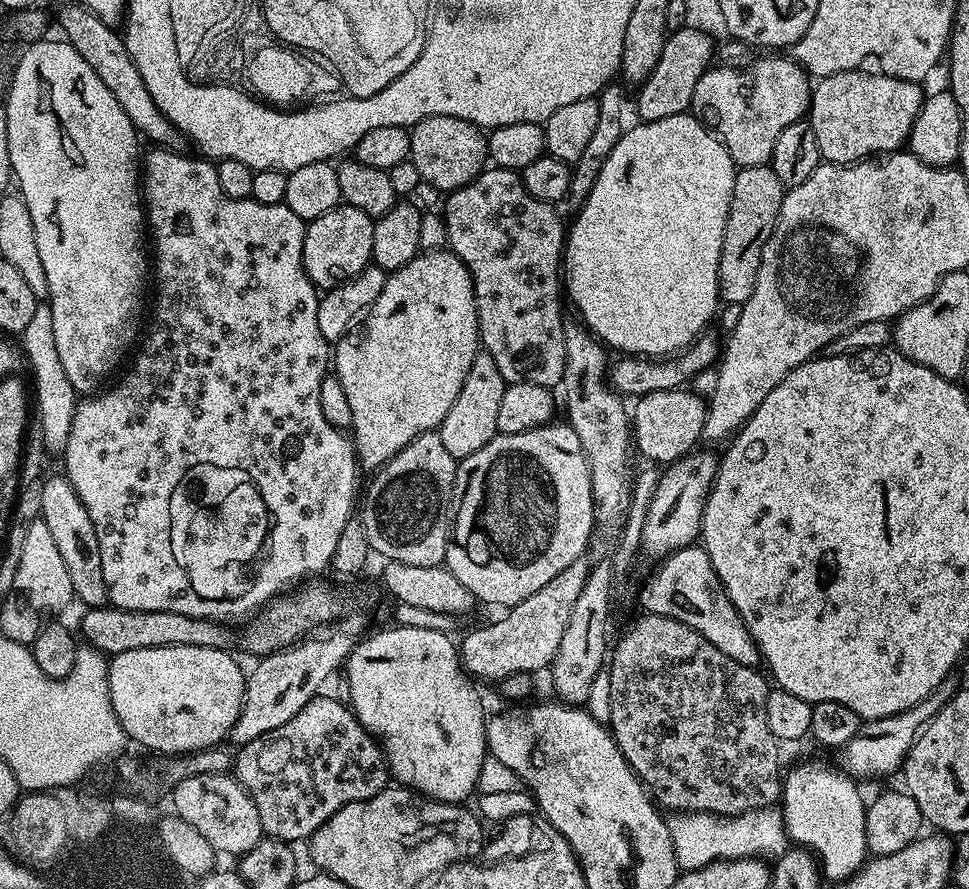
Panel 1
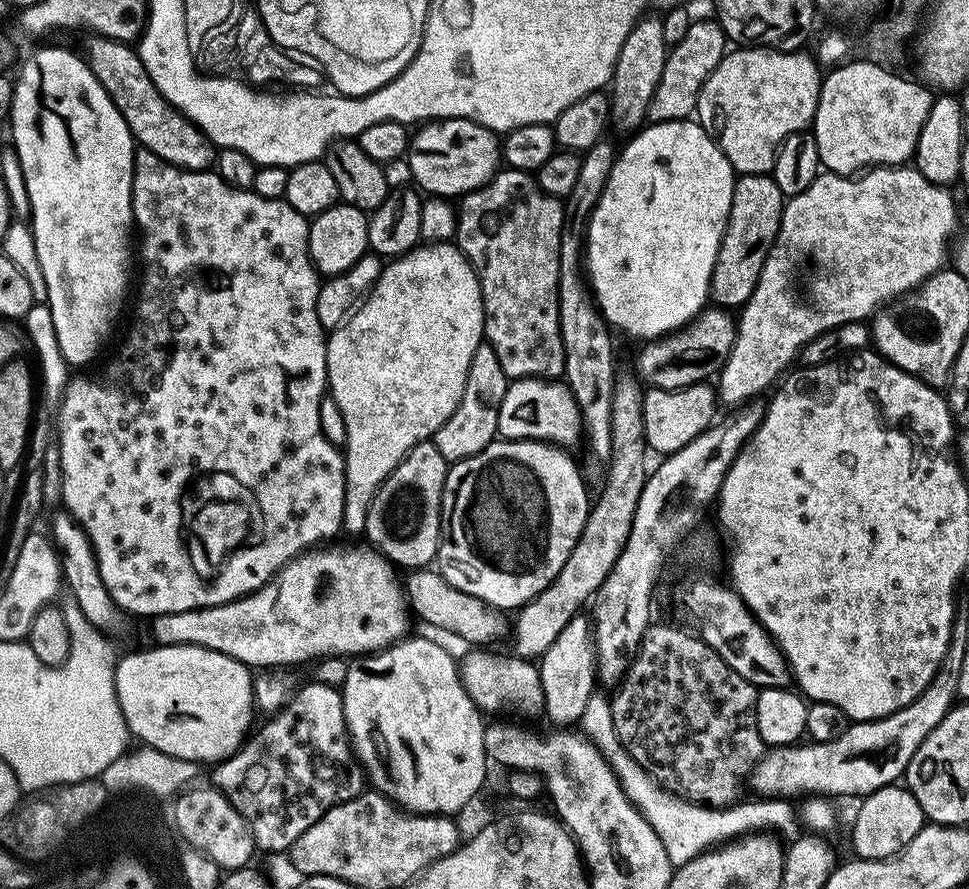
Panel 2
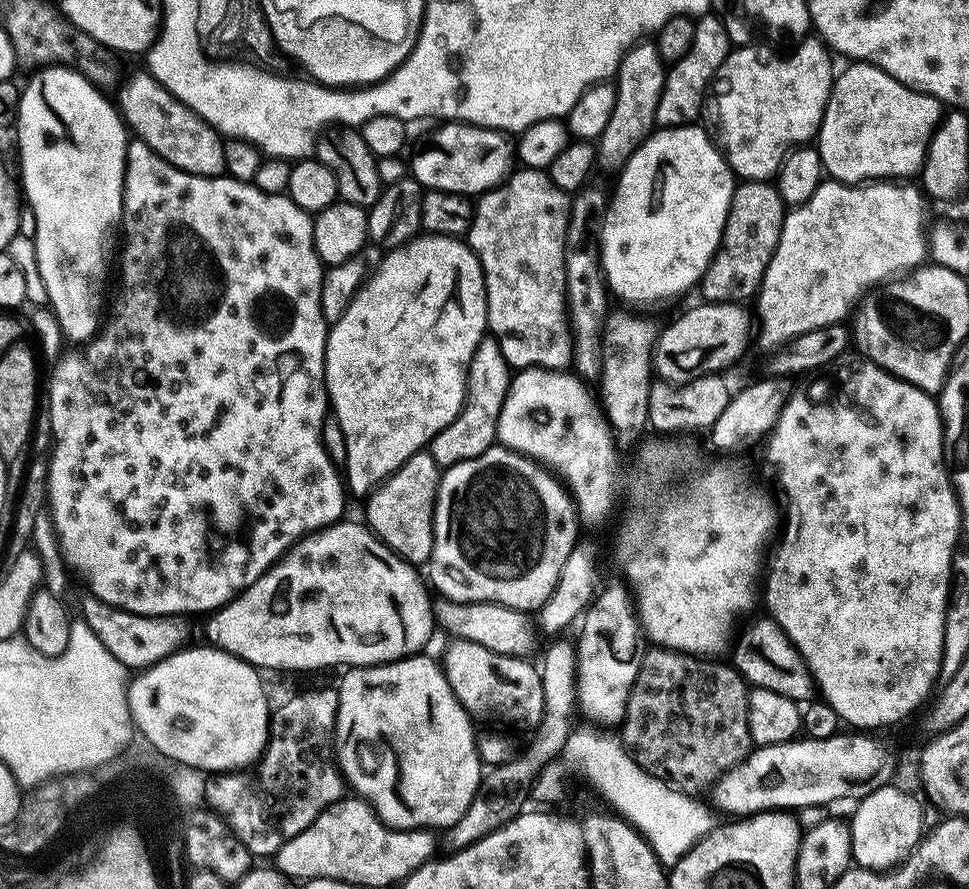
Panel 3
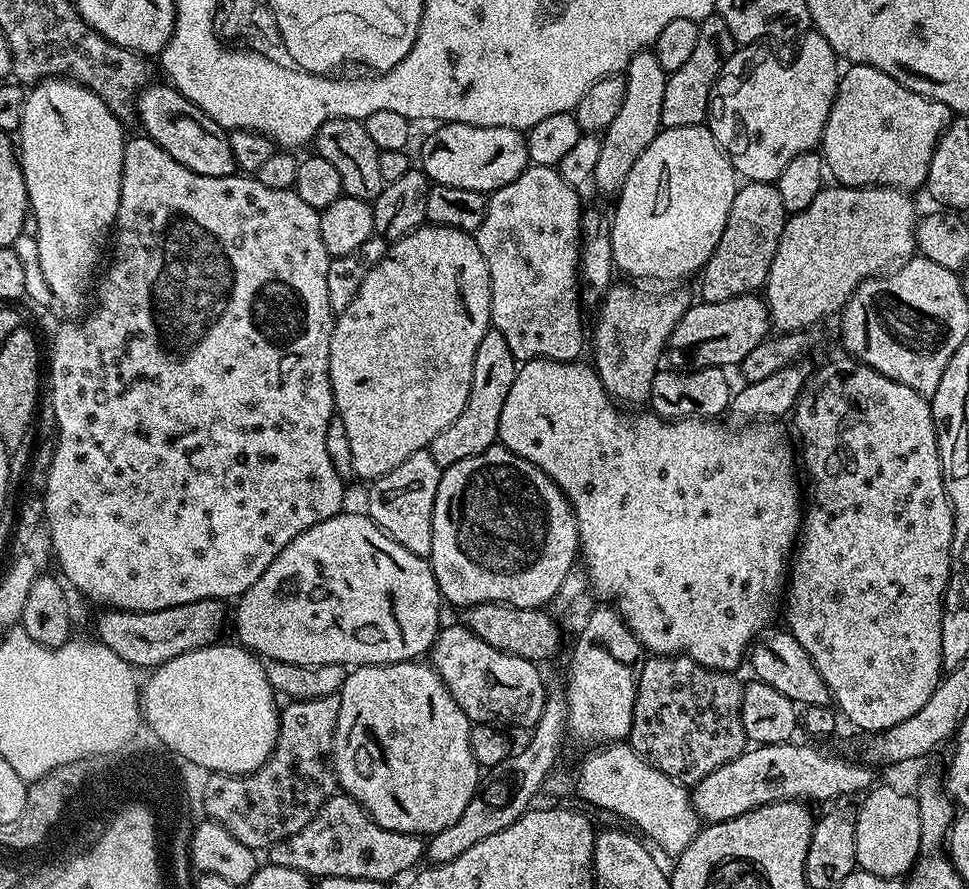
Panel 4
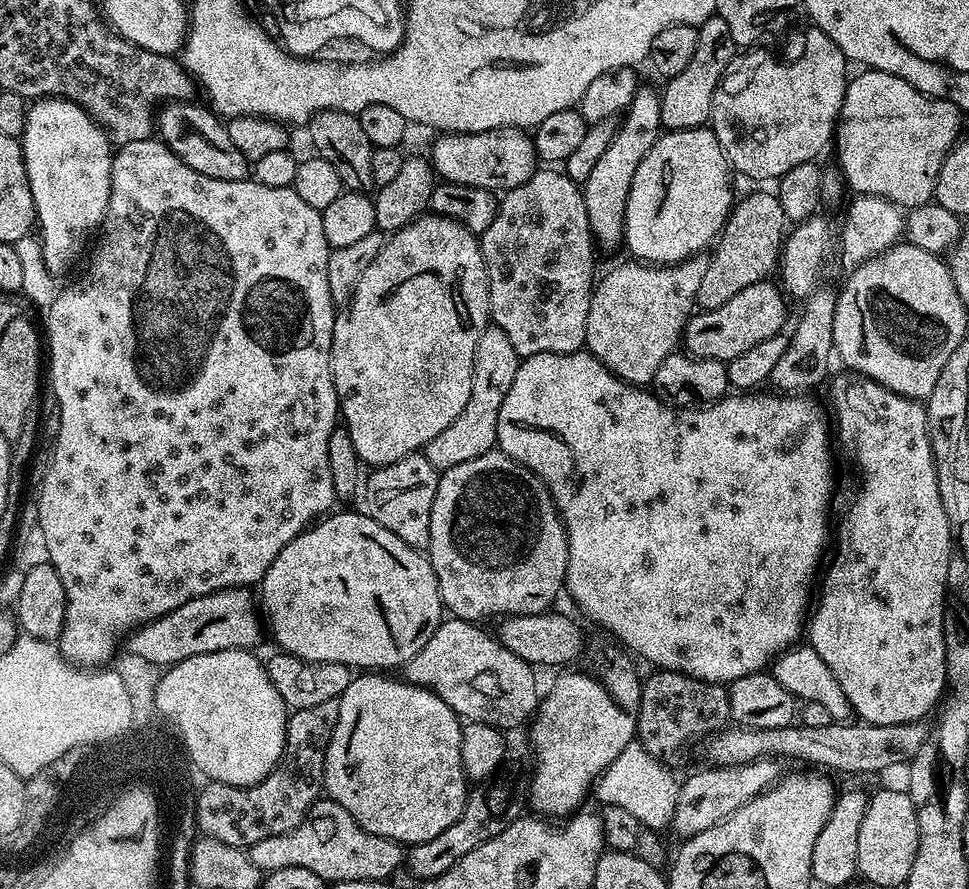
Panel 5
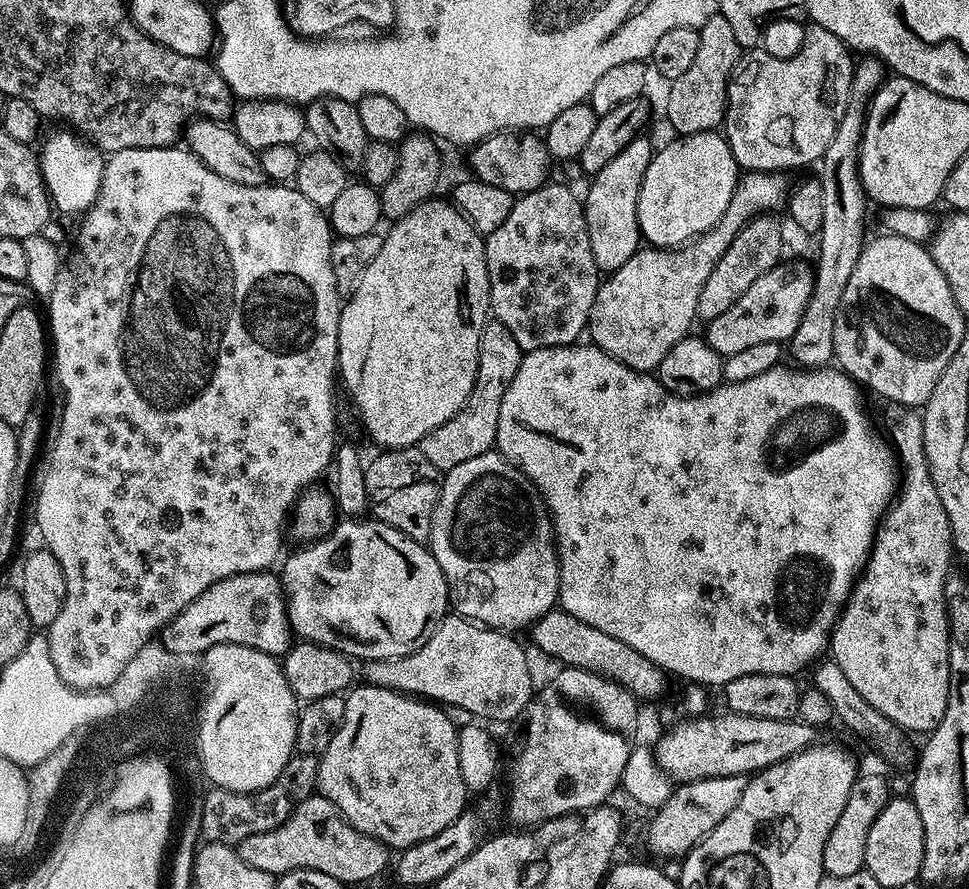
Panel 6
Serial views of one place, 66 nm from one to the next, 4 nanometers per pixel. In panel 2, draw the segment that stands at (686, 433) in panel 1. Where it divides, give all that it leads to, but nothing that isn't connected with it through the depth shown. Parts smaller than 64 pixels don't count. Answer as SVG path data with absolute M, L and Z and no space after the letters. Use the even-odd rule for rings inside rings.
M711 383L691 384L678 390L662 390L649 387L643 393L642 418L644 419L644 441L654 453L671 454L682 450L694 438L713 427L718 409L718 392Z

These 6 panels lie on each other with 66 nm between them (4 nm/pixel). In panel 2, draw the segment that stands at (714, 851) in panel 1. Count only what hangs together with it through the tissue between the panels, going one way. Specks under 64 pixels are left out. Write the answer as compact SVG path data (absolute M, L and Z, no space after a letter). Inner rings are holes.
M592 728L590 739L616 771L628 799L636 805L646 822L654 826L658 838L662 838L662 846L666 846L666 854L674 866L690 862L706 851L749 834L780 834L776 832L788 832L792 828L792 808L787 799L745 799L726 808L706 808L703 804L691 804L661 788L657 780L653 780L646 770L642 770L642 766L638 766L638 762L634 762L631 754L621 746L616 733L608 736L608 728Z

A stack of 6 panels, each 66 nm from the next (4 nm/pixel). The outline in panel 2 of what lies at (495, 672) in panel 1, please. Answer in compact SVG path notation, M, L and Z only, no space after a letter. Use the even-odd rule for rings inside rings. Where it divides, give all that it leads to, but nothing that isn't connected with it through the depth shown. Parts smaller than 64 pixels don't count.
M618 382L615 386L610 422L612 466L608 470L608 482L604 492L597 502L595 499L594 505L589 509L583 534L579 536L574 550L566 560L566 565L562 566L562 570L555 576L550 586L517 613L513 653L520 659L534 660L543 656L569 620L583 609L581 607L586 600L599 591L629 540L634 511L637 510L638 499L648 477L648 465L646 466L648 447L644 441L645 424L642 418L643 393L641 385L636 384Z

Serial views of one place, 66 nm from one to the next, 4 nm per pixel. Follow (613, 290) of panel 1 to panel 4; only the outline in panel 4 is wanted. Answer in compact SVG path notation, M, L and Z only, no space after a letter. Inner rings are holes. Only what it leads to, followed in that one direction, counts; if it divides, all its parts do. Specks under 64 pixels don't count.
M697 126L695 128L664 128L660 135L642 150L638 162L630 166L630 174L626 174L623 186L620 187L618 195L615 197L616 213L610 216L610 231L612 233L612 263L617 269L620 268L626 275L637 276L640 280L680 280L683 276L699 273L704 263L708 261L709 256L716 249L716 241L722 238L724 233L724 218L727 216L732 198L734 195L734 169L723 152L716 146L716 140L710 135L707 127Z

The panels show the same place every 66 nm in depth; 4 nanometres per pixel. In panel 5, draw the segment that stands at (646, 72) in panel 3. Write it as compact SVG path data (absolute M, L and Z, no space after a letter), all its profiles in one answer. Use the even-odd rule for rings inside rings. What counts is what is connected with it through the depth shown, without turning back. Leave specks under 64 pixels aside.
M644 86L637 87L630 106L622 113L612 141L606 146L606 150L602 150L602 158L598 158L590 178L586 178L582 186L592 238L601 249L619 249L623 245L626 235L626 198L630 194L630 182L634 179L634 170L638 170L638 162L646 158L646 154L652 151L654 142L662 135L661 118L660 92Z

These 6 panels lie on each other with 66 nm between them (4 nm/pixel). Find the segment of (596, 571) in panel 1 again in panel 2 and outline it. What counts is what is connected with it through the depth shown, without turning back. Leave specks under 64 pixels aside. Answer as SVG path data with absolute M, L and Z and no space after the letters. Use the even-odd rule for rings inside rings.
M577 614L569 620L564 630L556 636L553 644L540 658L538 667L542 678L545 715L558 723L570 726L583 716L588 700L595 691L598 680L598 661L596 659L596 637L591 619Z

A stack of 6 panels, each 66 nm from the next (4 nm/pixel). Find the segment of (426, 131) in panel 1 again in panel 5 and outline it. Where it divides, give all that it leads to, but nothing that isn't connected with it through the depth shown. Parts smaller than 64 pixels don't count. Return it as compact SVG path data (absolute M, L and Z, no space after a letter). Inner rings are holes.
M495 128L489 132L445 132L435 137L430 163L441 181L489 190L522 186L537 171L533 137L519 128Z

